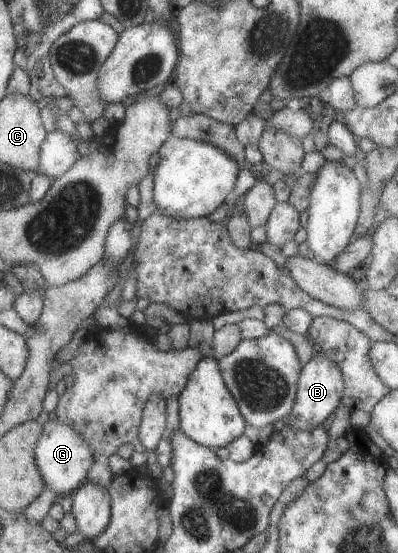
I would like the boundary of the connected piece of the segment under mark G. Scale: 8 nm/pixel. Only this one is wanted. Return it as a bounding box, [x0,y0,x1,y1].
[36,417,96,498]

